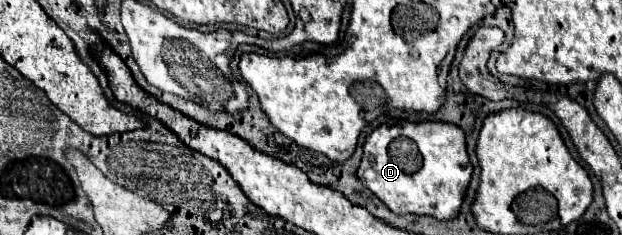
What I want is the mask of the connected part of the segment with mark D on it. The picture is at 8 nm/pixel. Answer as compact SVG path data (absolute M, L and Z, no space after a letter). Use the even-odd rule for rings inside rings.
M399 120L397 124L389 126L389 124L381 124L379 128L375 128L367 140L365 140L365 146L363 146L363 158L361 158L361 164L359 164L359 180L395 214L427 214L427 216L433 216L433 218L453 218L457 216L457 210L461 206L461 200L463 200L463 194L469 186L469 180L471 180L471 164L469 164L469 156L467 156L467 150L465 150L465 134L463 130L457 126L457 124L449 124L449 122L407 122L407 120Z

